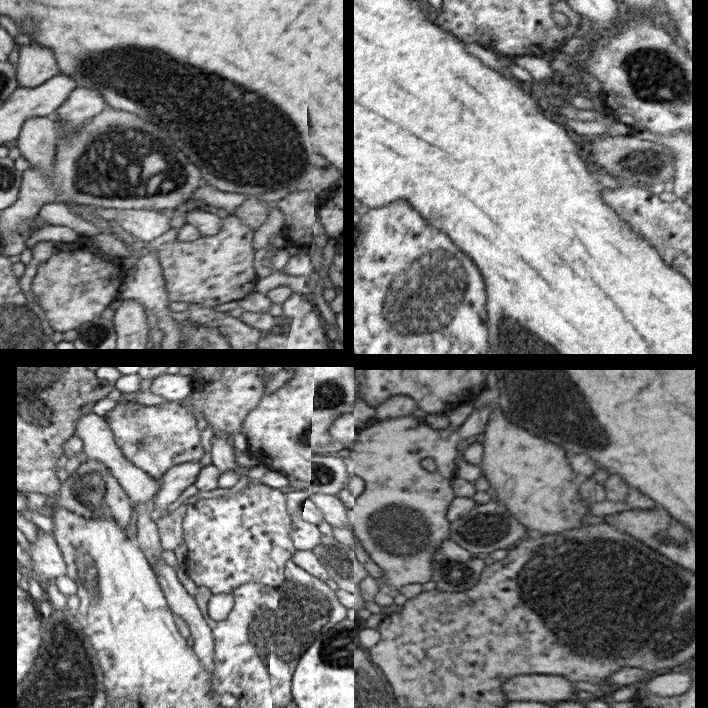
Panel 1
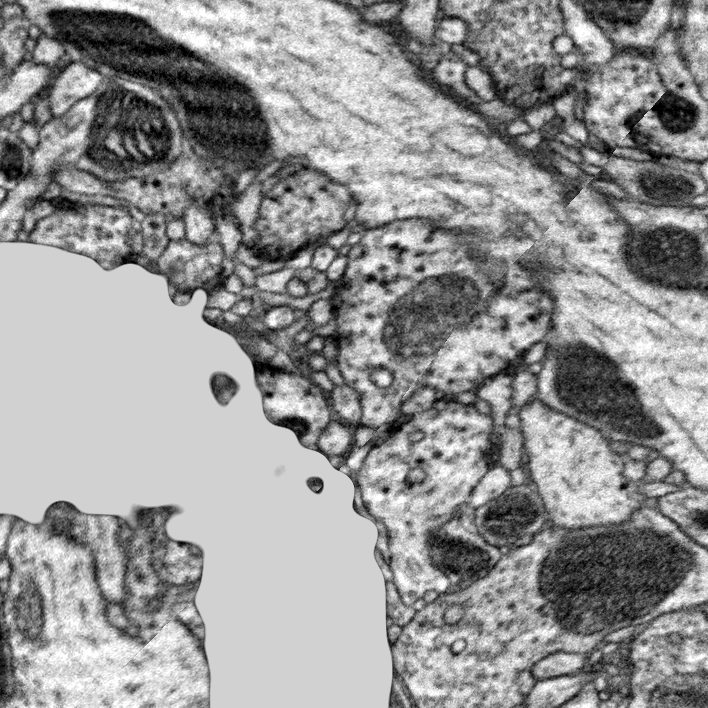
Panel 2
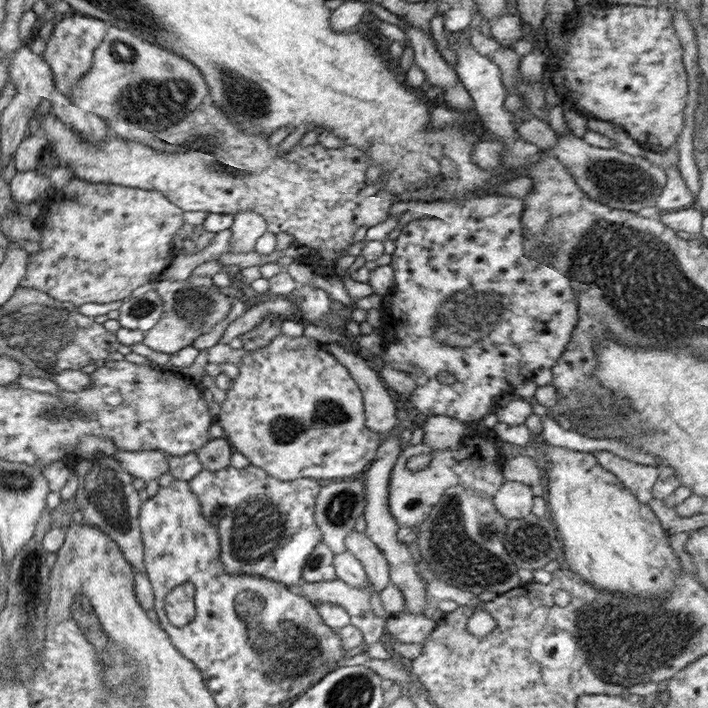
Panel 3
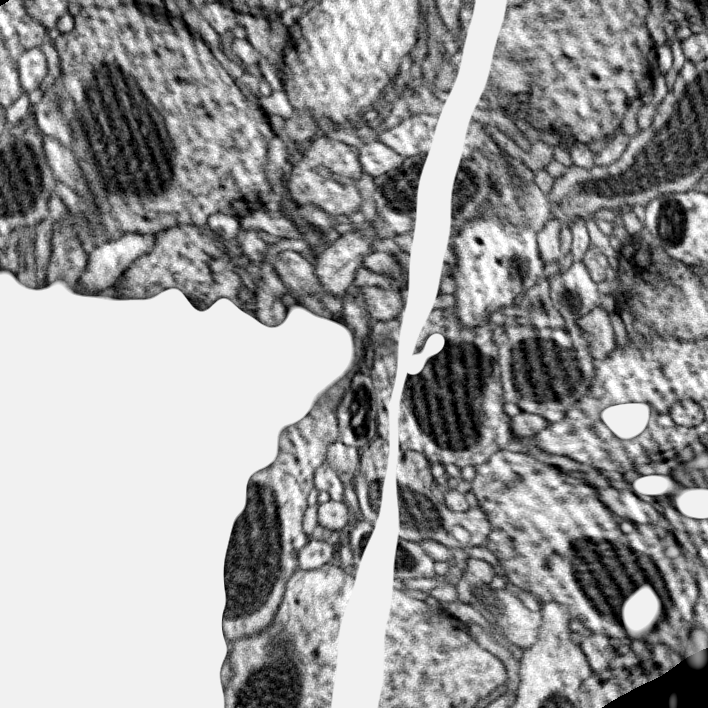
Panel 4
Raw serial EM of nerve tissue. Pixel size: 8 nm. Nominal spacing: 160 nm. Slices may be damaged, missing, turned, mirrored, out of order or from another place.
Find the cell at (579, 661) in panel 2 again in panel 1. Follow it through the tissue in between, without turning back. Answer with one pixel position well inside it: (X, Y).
(541, 688)

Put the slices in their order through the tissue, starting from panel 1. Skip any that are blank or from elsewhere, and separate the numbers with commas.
1, 2, 3, 4

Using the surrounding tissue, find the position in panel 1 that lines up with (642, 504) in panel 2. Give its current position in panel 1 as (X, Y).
(616, 521)

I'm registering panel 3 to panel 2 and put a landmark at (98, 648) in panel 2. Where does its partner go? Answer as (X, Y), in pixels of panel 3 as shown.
(139, 635)

